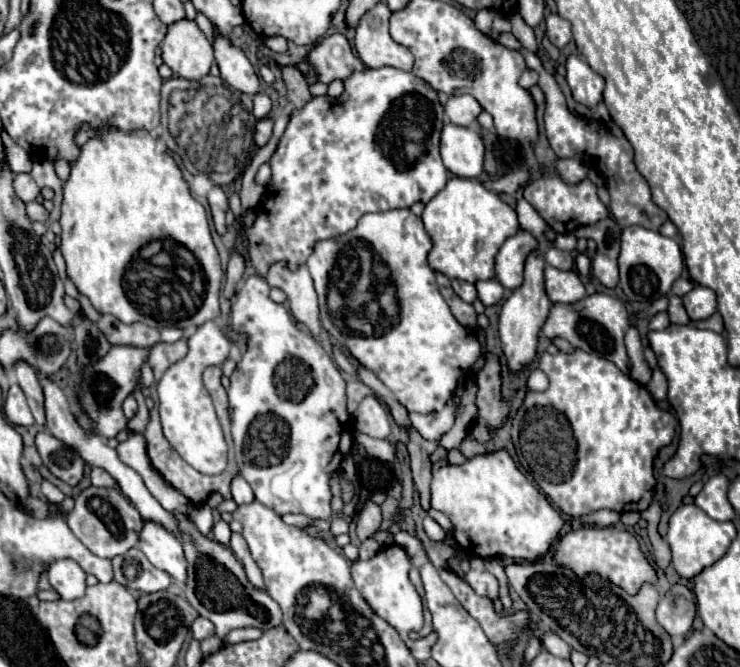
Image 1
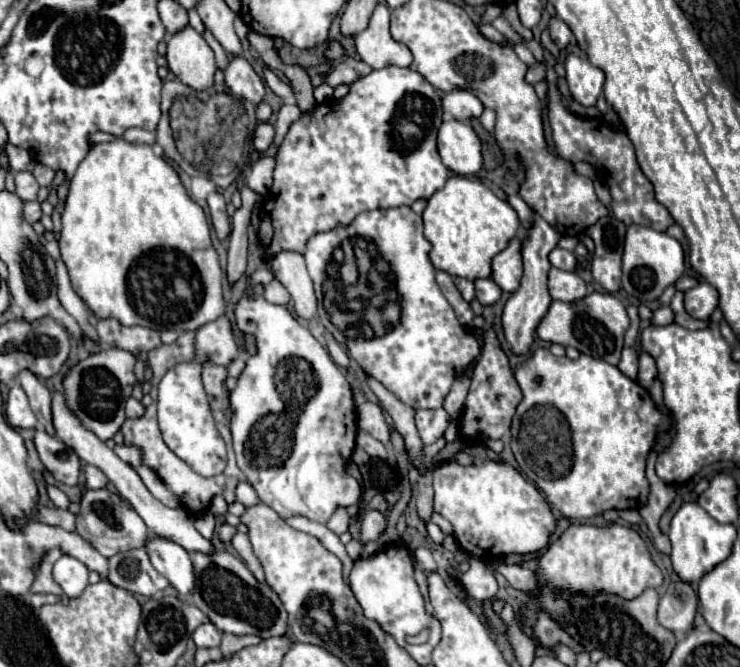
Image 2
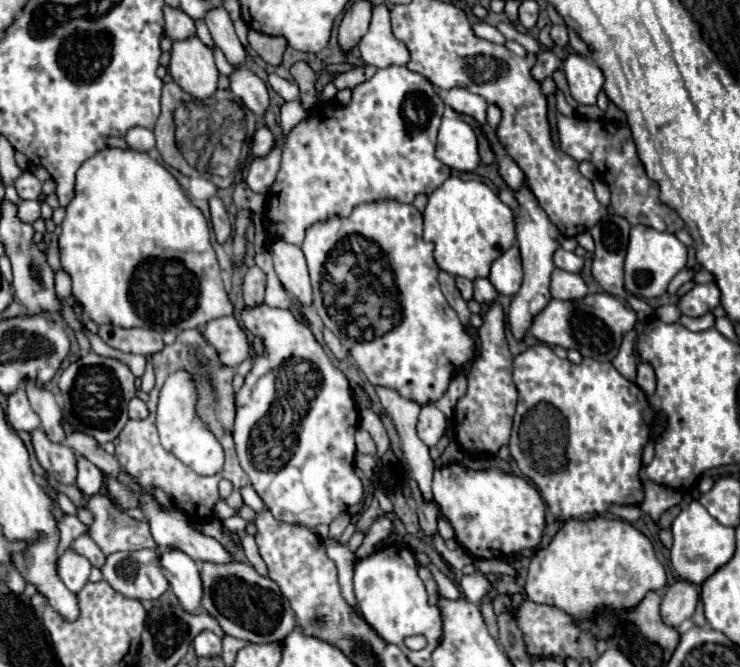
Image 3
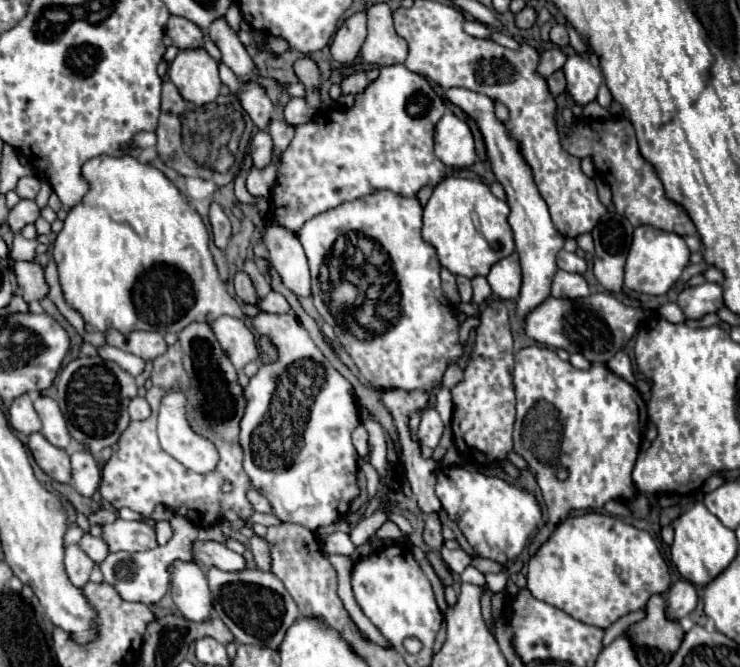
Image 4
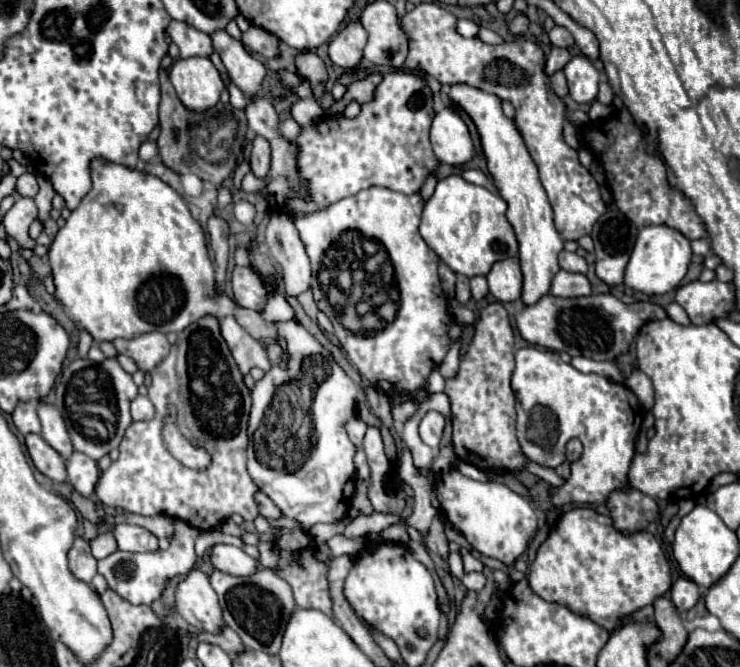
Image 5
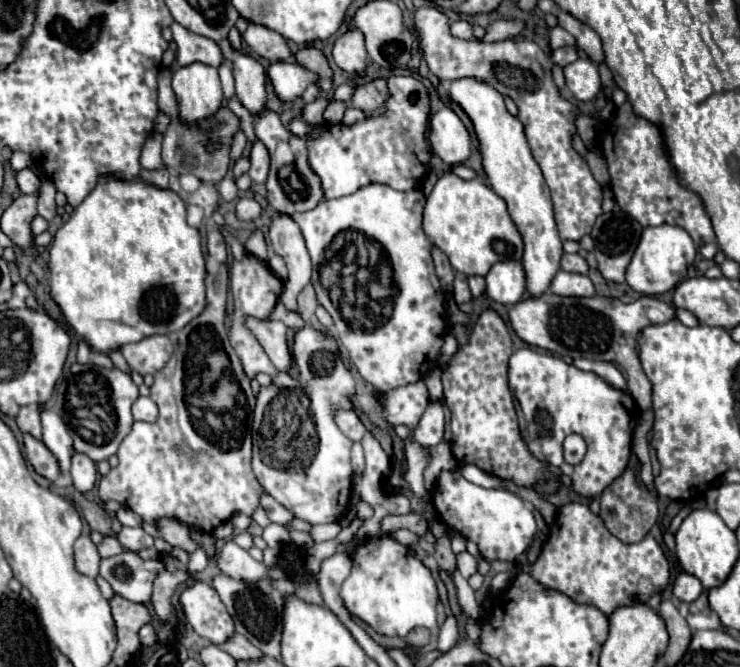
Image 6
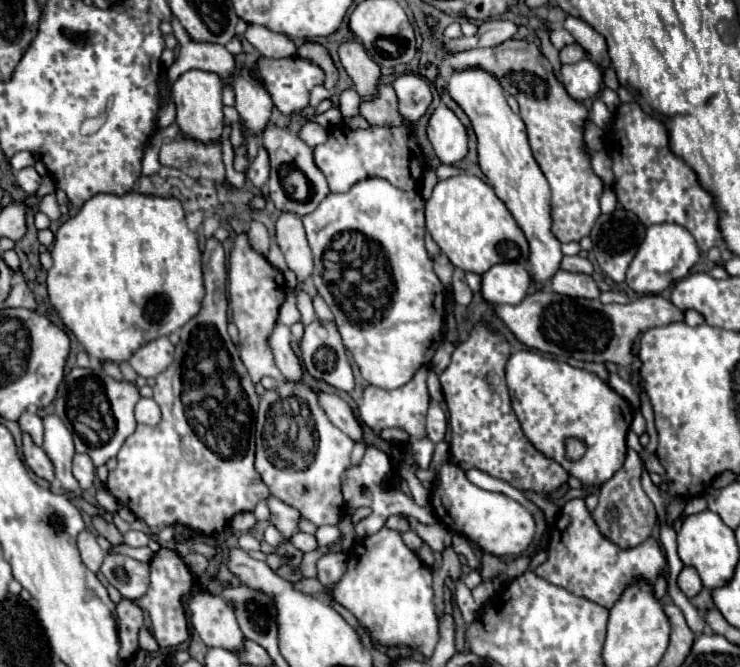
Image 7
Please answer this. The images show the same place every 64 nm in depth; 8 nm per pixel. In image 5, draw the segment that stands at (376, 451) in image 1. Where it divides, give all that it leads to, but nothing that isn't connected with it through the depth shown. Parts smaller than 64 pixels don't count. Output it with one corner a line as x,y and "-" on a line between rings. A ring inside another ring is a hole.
352,418
346,424
346,432
348,432
350,440
354,442
354,446
362,446
362,440
364,440
364,434
366,434
366,424
360,418

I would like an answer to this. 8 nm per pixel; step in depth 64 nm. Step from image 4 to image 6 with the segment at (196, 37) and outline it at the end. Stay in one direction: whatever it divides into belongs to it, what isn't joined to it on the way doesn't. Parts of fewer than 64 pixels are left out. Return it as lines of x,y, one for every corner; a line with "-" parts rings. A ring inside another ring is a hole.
176,22
170,28
174,34
174,42
178,44
174,66
182,68
182,66
188,66
194,62
202,62
202,64
218,68
226,62
224,54
220,52
220,46
216,42
212,42
204,36
198,36
198,34
186,30
184,26
176,24

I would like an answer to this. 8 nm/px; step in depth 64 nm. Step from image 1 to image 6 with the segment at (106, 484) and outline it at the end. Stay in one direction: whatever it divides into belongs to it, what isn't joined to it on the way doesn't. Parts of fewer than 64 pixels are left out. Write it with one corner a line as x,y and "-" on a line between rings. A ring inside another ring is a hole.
74,454
74,456
72,456
70,474
72,474
72,484
74,484
74,488
80,490
80,492
92,490
96,478
98,478
96,464
94,464
92,460
88,460
88,456
84,456
84,454

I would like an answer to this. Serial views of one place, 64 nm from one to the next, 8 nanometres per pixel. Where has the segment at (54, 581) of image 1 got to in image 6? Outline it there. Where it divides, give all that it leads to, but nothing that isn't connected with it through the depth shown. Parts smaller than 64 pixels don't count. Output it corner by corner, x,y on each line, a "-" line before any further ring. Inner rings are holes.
80,536
74,544
74,556
76,556
76,568
90,576
98,576
98,566
100,566
100,554
96,552
96,544
90,540
90,536

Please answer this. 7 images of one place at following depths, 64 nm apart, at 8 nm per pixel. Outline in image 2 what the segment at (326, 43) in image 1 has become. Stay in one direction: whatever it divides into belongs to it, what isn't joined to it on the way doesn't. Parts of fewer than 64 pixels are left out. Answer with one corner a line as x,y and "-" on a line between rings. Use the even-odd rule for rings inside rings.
330,42
326,56
332,60
332,72
328,74
326,82
334,88
340,86
340,84
352,84
352,82
356,82
362,76
372,72
372,68
366,62
352,60
352,58
344,56
344,50
338,42

